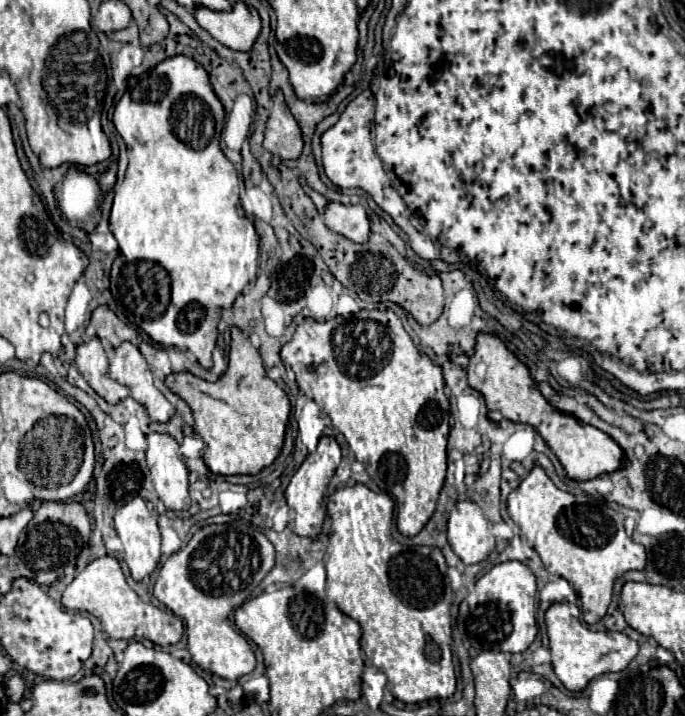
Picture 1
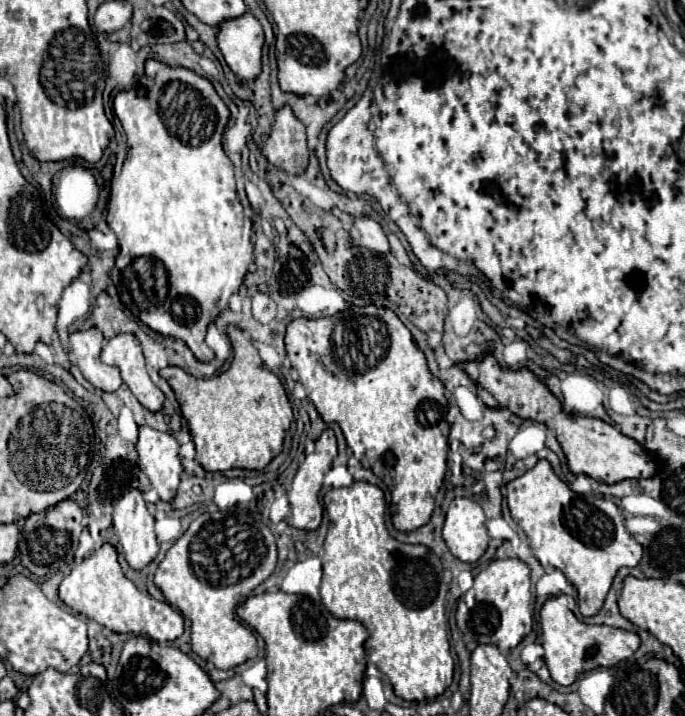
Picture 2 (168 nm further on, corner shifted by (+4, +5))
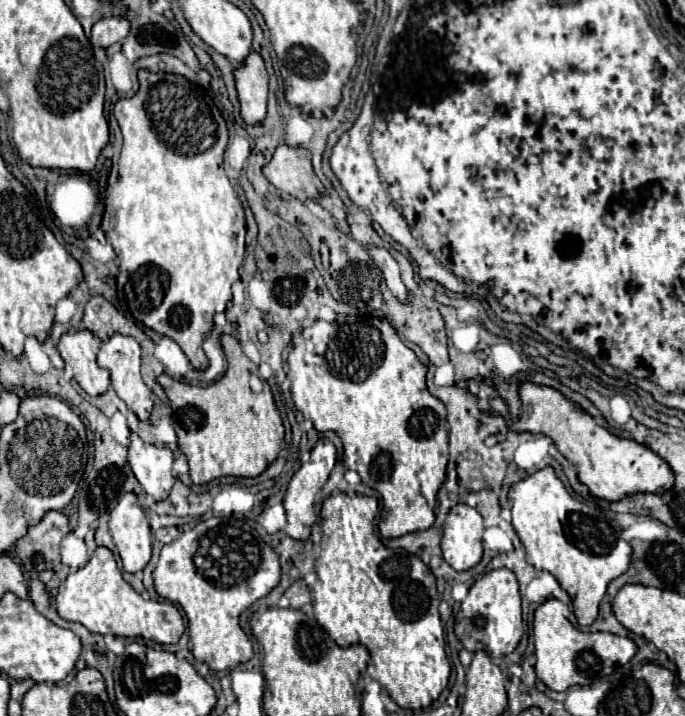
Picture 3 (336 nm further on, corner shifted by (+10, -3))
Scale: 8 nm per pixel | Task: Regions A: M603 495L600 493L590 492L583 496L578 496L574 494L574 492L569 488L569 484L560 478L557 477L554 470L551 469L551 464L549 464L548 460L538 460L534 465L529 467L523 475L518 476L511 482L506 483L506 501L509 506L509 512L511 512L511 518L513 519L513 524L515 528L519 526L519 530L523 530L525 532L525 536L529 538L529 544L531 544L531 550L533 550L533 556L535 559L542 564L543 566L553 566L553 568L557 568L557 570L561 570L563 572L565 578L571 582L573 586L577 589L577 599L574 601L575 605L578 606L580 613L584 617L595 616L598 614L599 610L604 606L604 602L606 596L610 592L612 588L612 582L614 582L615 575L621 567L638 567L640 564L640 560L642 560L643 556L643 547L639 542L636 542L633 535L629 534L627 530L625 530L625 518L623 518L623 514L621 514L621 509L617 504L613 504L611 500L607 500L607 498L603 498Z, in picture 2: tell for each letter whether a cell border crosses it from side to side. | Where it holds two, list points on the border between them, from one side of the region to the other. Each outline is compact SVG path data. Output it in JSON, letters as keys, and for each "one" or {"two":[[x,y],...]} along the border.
{"A":"one"}

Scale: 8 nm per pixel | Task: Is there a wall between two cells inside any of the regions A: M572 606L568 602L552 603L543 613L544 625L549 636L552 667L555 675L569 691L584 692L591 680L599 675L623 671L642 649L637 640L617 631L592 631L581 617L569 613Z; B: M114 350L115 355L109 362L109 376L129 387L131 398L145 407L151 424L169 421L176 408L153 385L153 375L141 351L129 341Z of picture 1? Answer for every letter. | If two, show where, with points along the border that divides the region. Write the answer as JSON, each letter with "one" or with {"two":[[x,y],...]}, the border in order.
{"A":"one","B":"one"}

